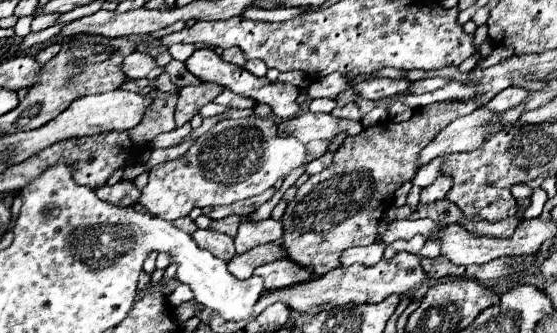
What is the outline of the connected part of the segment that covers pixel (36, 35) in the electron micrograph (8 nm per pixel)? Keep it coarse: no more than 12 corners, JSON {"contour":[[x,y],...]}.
{"contour":[[69,22],[56,24],[24,37],[19,50],[43,43],[60,32]]}

